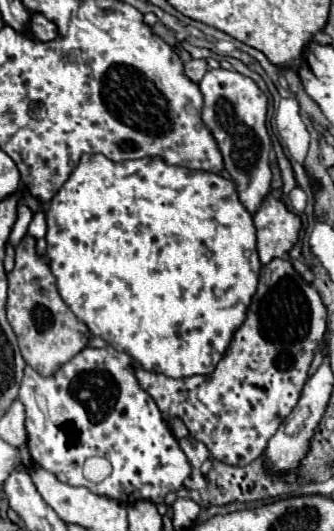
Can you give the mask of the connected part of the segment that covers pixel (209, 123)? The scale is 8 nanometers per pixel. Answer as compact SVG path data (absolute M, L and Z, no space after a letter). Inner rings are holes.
M211 69L199 83L203 95L203 113L201 119L205 127L217 141L217 147L223 155L225 171L231 175L239 201L243 207L255 215L259 203L271 193L271 169L269 169L269 151L271 139L267 133L267 97L255 85L253 79L227 69Z

